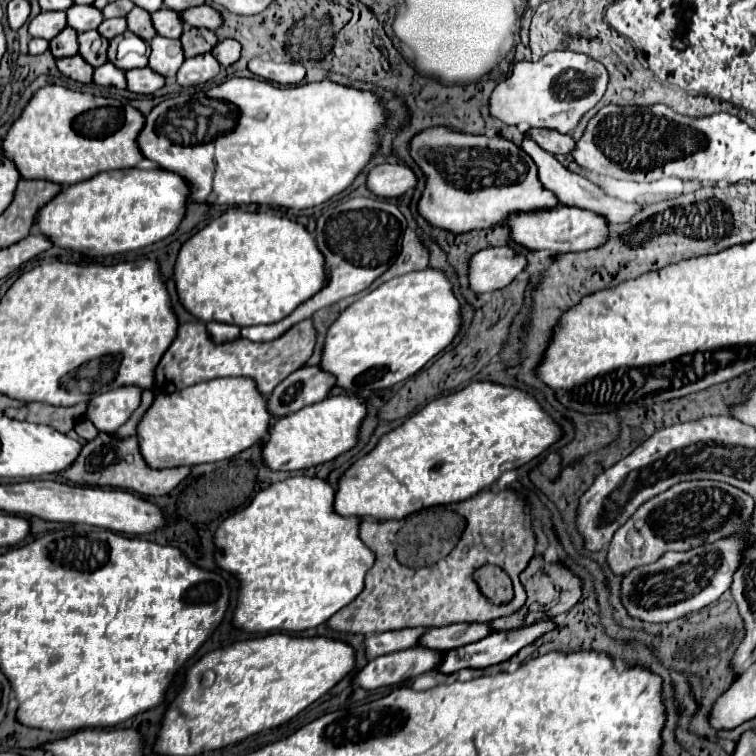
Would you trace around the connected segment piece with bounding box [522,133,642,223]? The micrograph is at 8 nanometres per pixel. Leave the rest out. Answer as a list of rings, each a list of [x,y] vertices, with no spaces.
[[[528,133],[524,135],[522,139],[522,149],[526,149],[526,153],[530,153],[530,157],[536,161],[538,165],[538,175],[542,177],[542,185],[546,185],[546,189],[550,189],[558,201],[562,205],[570,205],[570,207],[582,207],[582,209],[590,209],[594,213],[602,213],[610,223],[624,223],[624,221],[630,221],[638,211],[640,211],[640,203],[626,203],[626,201],[620,201],[616,197],[610,197],[604,193],[604,189],[600,189],[596,183],[592,183],[590,179],[586,177],[580,177],[576,173],[572,173],[570,169],[566,169],[552,153],[544,151]]]

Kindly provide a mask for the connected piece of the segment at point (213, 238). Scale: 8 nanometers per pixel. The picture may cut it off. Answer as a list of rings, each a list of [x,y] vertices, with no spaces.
[[[228,209],[188,239],[176,261],[176,287],[184,307],[200,321],[220,321],[238,327],[270,325],[288,317],[298,305],[314,297],[326,285],[326,261],[308,229],[272,213],[240,213]]]

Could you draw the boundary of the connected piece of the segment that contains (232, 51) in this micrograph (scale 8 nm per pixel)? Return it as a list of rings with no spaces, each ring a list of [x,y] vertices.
[[[224,39],[212,49],[212,55],[220,61],[220,65],[228,67],[240,59],[240,51],[242,51],[242,45],[236,39]]]

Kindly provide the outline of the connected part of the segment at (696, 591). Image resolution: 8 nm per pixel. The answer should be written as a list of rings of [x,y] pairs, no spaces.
[[[716,541],[714,545],[702,545],[686,553],[666,553],[656,563],[642,565],[624,575],[622,603],[632,617],[650,623],[666,623],[700,611],[718,601],[730,587],[734,569],[738,567],[738,549],[742,549],[742,541]]]

